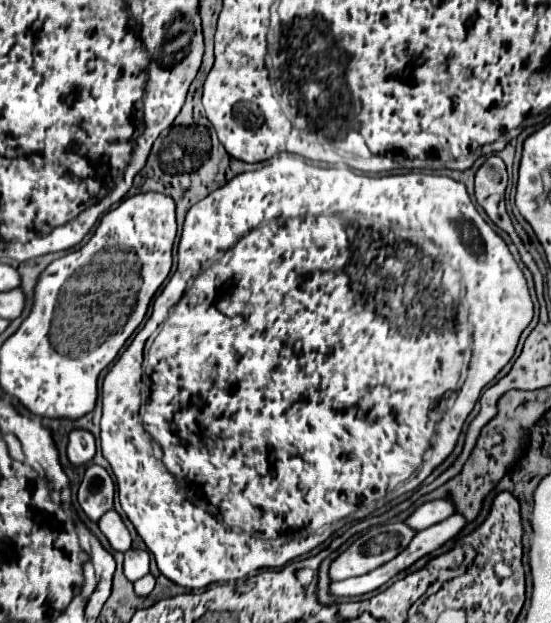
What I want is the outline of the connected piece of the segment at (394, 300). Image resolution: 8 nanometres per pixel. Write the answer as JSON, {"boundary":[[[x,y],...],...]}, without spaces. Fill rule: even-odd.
{"boundary":[[[282,152],[282,153],[279,153],[279,155],[275,155],[275,156],[274,156],[274,157],[272,157],[272,158],[271,158],[271,160],[269,160],[269,161],[267,161],[267,163],[266,163],[266,164],[265,164],[265,166],[261,166],[261,168],[257,168],[257,170],[253,170],[253,172],[243,172],[243,174],[239,174],[239,176],[235,176],[235,178],[233,178],[233,180],[231,180],[231,182],[227,182],[227,184],[225,184],[225,186],[221,186],[221,188],[217,188],[217,190],[215,190],[215,192],[211,192],[211,194],[209,194],[209,196],[207,196],[207,198],[203,198],[203,200],[201,200],[201,202],[197,202],[197,204],[195,204],[195,206],[191,206],[191,210],[189,210],[189,212],[187,212],[187,218],[185,218],[185,226],[183,226],[183,234],[181,234],[181,242],[179,242],[179,250],[177,250],[177,260],[179,260],[179,264],[177,264],[177,272],[175,272],[175,274],[173,274],[173,276],[171,276],[171,280],[169,280],[169,282],[167,282],[167,286],[165,286],[165,288],[163,288],[163,292],[161,292],[161,294],[159,294],[159,296],[157,296],[157,300],[155,300],[155,304],[153,304],[153,314],[151,314],[151,318],[149,318],[149,320],[147,320],[147,322],[145,322],[145,328],[141,328],[141,330],[139,330],[139,332],[137,332],[137,336],[135,336],[135,338],[133,338],[133,342],[131,342],[131,344],[129,344],[129,346],[127,346],[127,350],[125,350],[125,352],[123,352],[123,354],[121,354],[121,358],[119,358],[119,360],[117,360],[117,362],[115,362],[115,364],[113,364],[113,366],[111,366],[111,370],[109,370],[109,372],[107,372],[107,376],[105,376],[105,378],[103,378],[103,394],[101,394],[101,400],[103,400],[103,418],[101,418],[101,448],[103,448],[103,456],[105,456],[105,460],[107,460],[107,462],[109,462],[109,464],[111,464],[111,468],[113,468],[113,474],[115,474],[115,478],[117,478],[117,486],[119,486],[119,502],[121,502],[121,506],[123,506],[123,510],[125,510],[125,514],[127,514],[127,516],[129,516],[129,520],[131,520],[131,522],[133,522],[133,526],[135,526],[135,528],[137,528],[137,532],[139,532],[139,536],[141,536],[141,538],[143,538],[143,542],[145,542],[145,544],[147,544],[147,548],[149,548],[149,550],[151,550],[151,552],[153,552],[153,556],[155,556],[155,562],[157,562],[157,568],[159,568],[159,570],[161,570],[161,574],[163,574],[163,576],[167,576],[167,578],[169,578],[169,580],[173,580],[173,582],[175,582],[175,584],[179,584],[179,586],[182,586],[182,587],[183,587],[183,588],[185,588],[185,589],[187,589],[187,590],[190,590],[190,591],[197,591],[197,590],[201,590],[201,589],[203,589],[203,588],[205,588],[205,587],[207,587],[207,586],[208,586],[208,585],[209,585],[209,584],[213,584],[213,583],[215,583],[215,582],[227,582],[227,581],[230,581],[230,580],[233,580],[233,581],[239,581],[239,580],[246,580],[246,579],[247,579],[247,578],[249,578],[249,577],[251,577],[251,576],[253,576],[253,575],[256,575],[256,574],[258,574],[258,571],[259,571],[259,570],[261,570],[261,568],[281,568],[281,566],[285,566],[285,564],[287,564],[287,562],[291,562],[291,560],[293,560],[293,558],[297,558],[297,556],[303,556],[303,554],[309,554],[309,552],[311,552],[311,550],[315,550],[315,548],[317,548],[317,546],[319,546],[319,544],[323,544],[323,542],[325,542],[325,540],[327,540],[327,538],[329,538],[329,536],[331,536],[331,534],[333,534],[333,532],[337,532],[337,530],[339,530],[339,528],[341,528],[341,526],[343,526],[343,524],[347,524],[347,522],[353,522],[353,520],[361,520],[361,518],[365,518],[365,516],[369,516],[369,512],[373,512],[373,510],[375,510],[375,508],[377,508],[377,506],[383,506],[383,504],[385,504],[385,498],[387,498],[387,502],[389,502],[389,500],[393,500],[393,498],[395,498],[395,496],[397,496],[397,494],[403,494],[403,492],[407,492],[407,490],[411,490],[411,488],[415,488],[415,486],[419,486],[419,484],[421,484],[421,482],[423,482],[423,480],[425,480],[425,478],[427,478],[427,476],[429,476],[429,474],[431,474],[431,472],[433,472],[433,470],[435,470],[435,468],[437,468],[437,466],[441,466],[441,464],[443,464],[443,462],[445,462],[445,460],[447,460],[447,458],[449,458],[449,454],[451,454],[451,452],[453,452],[453,448],[455,448],[455,444],[457,444],[457,438],[459,438],[459,434],[461,434],[461,428],[463,428],[463,424],[465,424],[465,420],[467,420],[467,416],[469,416],[469,414],[471,414],[471,410],[473,410],[473,408],[475,408],[475,402],[477,402],[477,400],[479,400],[479,394],[481,394],[481,390],[483,390],[483,388],[485,388],[485,386],[487,386],[487,384],[489,384],[489,382],[491,382],[491,380],[493,380],[493,378],[495,378],[495,376],[497,376],[497,374],[499,374],[499,372],[501,372],[501,368],[503,368],[503,366],[505,366],[505,364],[507,364],[507,362],[509,362],[509,360],[511,360],[511,358],[513,358],[513,354],[515,354],[515,348],[517,348],[517,342],[519,342],[519,336],[521,336],[521,334],[523,334],[523,330],[525,330],[525,328],[527,328],[527,326],[529,326],[529,322],[531,322],[531,320],[533,320],[533,302],[531,302],[531,298],[529,298],[529,290],[527,290],[527,282],[525,282],[525,278],[523,278],[523,272],[521,272],[521,270],[519,270],[519,266],[517,266],[517,262],[515,262],[515,260],[513,260],[513,256],[511,256],[511,252],[509,252],[509,248],[507,248],[507,244],[505,244],[505,242],[503,242],[503,240],[501,240],[501,236],[497,236],[497,234],[495,234],[495,232],[493,232],[493,230],[491,230],[491,226],[489,226],[489,224],[487,224],[487,222],[485,222],[485,220],[483,220],[483,216],[479,216],[479,212],[477,212],[477,208],[475,208],[475,204],[474,204],[474,203],[473,203],[473,201],[472,201],[472,200],[471,200],[471,197],[470,197],[470,195],[469,195],[469,194],[468,194],[468,192],[467,192],[467,190],[465,190],[465,184],[463,184],[463,182],[457,182],[457,180],[453,180],[453,178],[449,178],[449,176],[445,176],[445,175],[439,175],[439,174],[434,174],[434,173],[429,173],[429,172],[423,172],[423,171],[410,171],[410,172],[407,172],[407,173],[405,173],[405,174],[386,174],[386,175],[385,175],[385,174],[384,174],[384,175],[380,175],[380,172],[361,172],[361,170],[355,170],[355,168],[349,168],[349,166],[345,166],[345,164],[331,164],[331,165],[328,165],[328,164],[327,164],[327,162],[323,162],[323,163],[319,163],[319,162],[315,162],[315,161],[312,161],[312,160],[309,160],[309,159],[307,159],[307,158],[303,158],[303,157],[302,157],[302,156],[299,156],[299,154],[289,154],[289,152]],[[467,344],[471,344],[471,350],[473,350],[473,358],[471,358],[471,366],[469,366],[469,376],[467,376],[467,380],[465,380],[465,384],[463,384],[463,388],[461,388],[461,390],[457,390],[457,382],[459,382],[459,376],[461,376],[461,366],[463,366],[463,352],[465,352],[465,350],[467,350]],[[447,392],[457,392],[457,394],[455,394],[455,402],[453,402],[453,406],[451,406],[451,412],[447,412],[447,414],[451,414],[451,416],[449,416],[449,420],[451,420],[451,422],[449,422],[449,420],[447,420],[447,422],[445,422],[445,420],[443,420],[443,422],[441,422],[441,418],[443,418],[443,410],[441,410],[441,402],[443,402],[443,398],[447,398]],[[153,444],[157,444],[157,446],[159,446],[159,448],[161,448],[161,452],[163,452],[163,458],[161,458],[161,460],[157,460],[157,458],[155,458],[155,450],[153,450]],[[427,450],[431,450],[431,456],[427,456],[427,458],[429,458],[429,460],[427,460],[427,462],[425,462],[425,460],[423,460],[423,458],[425,458],[425,452],[427,452]]]}

